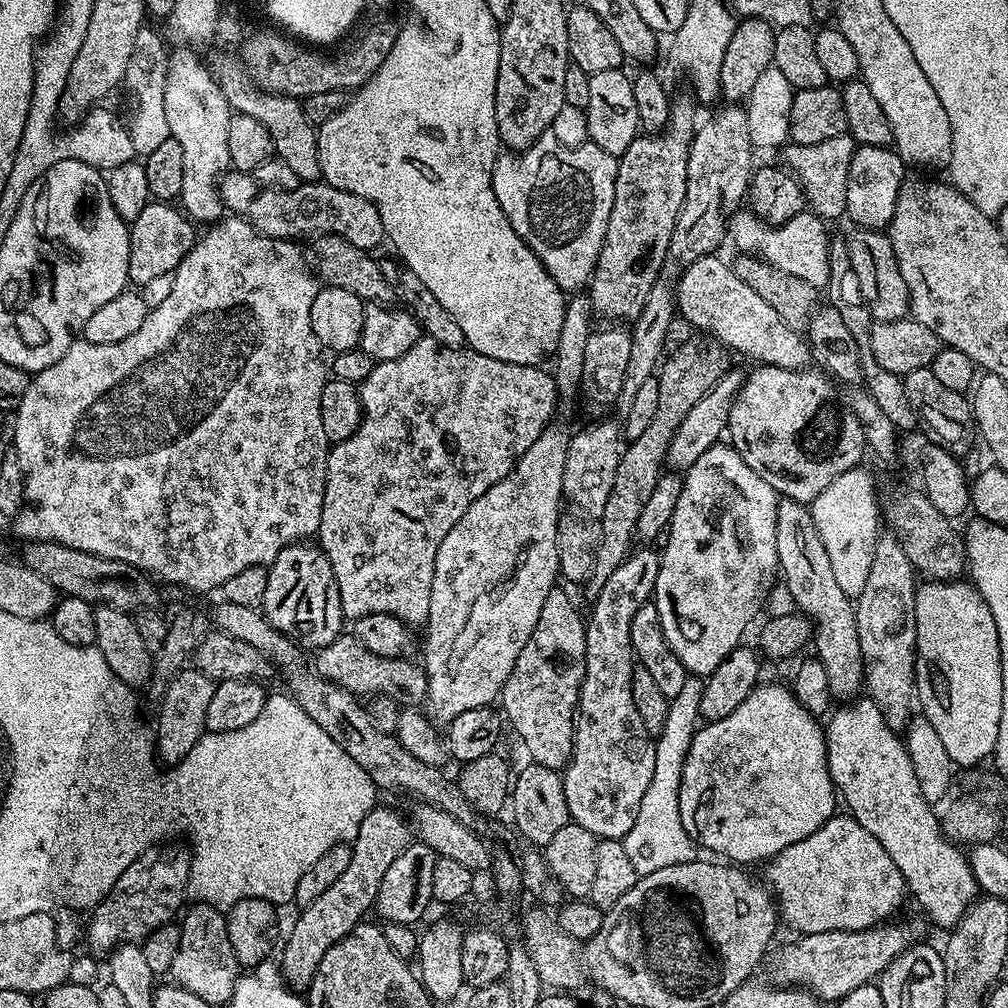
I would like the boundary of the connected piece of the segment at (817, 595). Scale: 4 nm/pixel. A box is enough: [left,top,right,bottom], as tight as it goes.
[776,498,864,693]

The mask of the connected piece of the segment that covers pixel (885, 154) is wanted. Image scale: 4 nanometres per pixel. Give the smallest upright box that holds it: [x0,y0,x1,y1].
[846,146,906,229]

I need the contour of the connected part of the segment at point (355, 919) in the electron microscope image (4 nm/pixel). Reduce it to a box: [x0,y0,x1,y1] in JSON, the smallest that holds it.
[278,806,414,990]

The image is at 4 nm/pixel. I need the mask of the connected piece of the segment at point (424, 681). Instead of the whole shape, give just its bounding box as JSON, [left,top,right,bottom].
[324,634,428,706]

